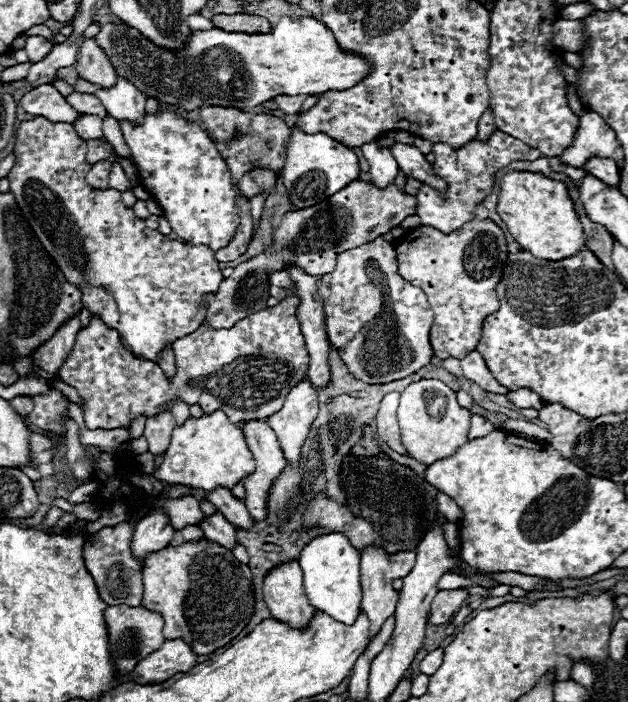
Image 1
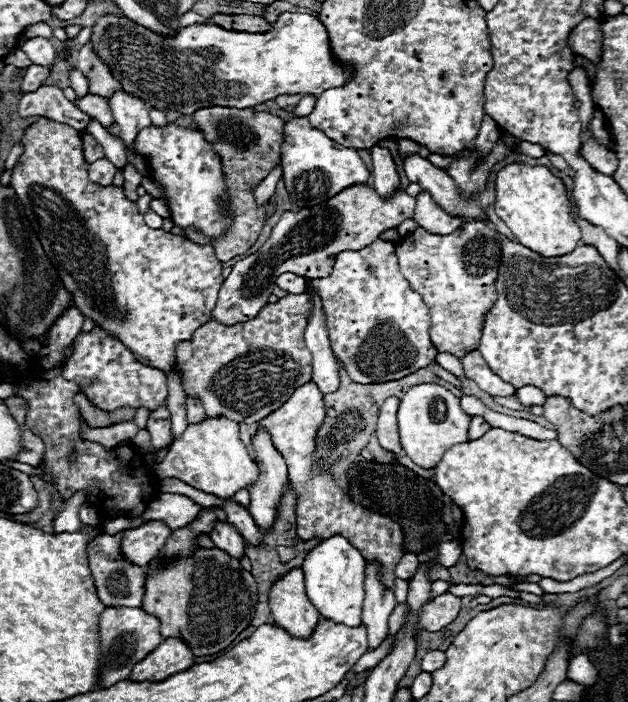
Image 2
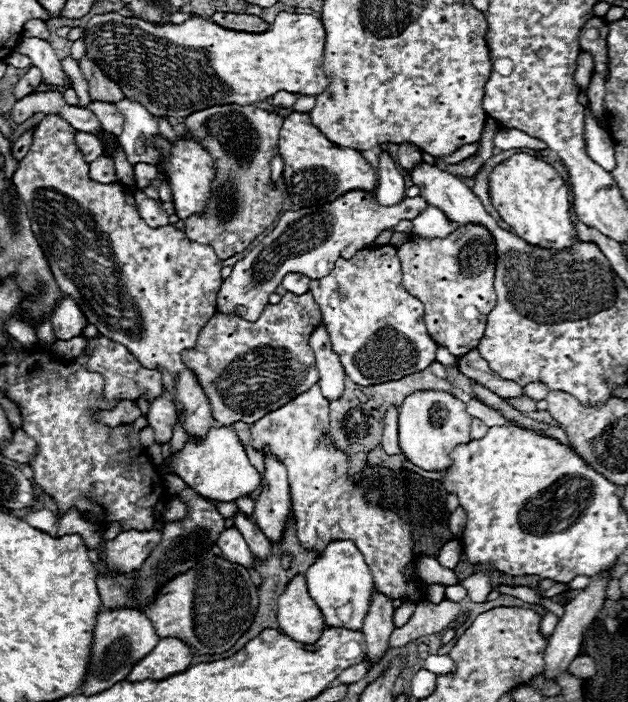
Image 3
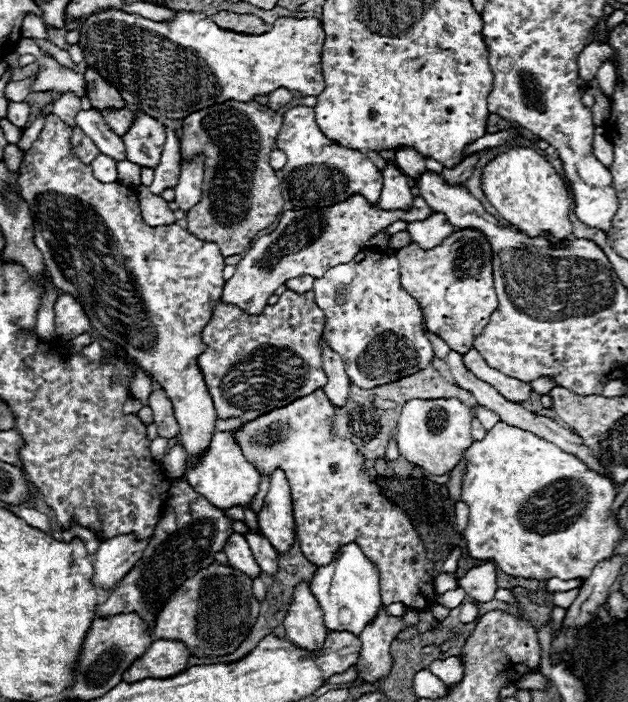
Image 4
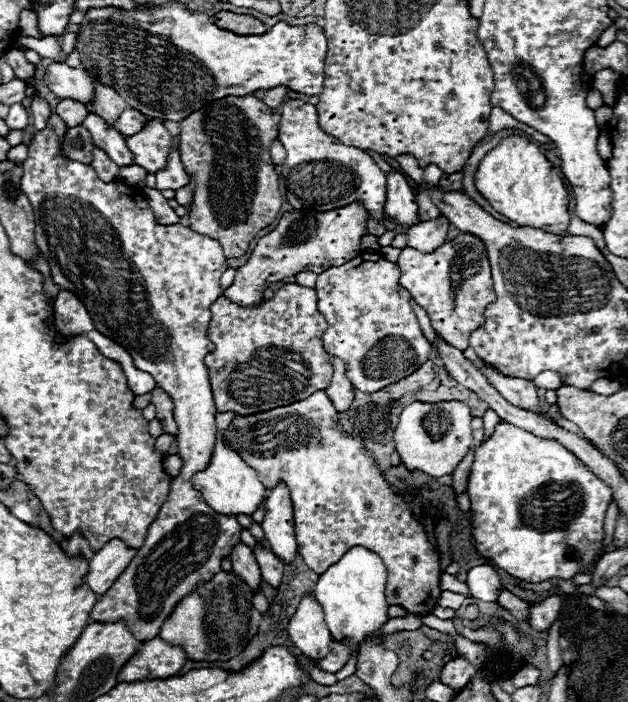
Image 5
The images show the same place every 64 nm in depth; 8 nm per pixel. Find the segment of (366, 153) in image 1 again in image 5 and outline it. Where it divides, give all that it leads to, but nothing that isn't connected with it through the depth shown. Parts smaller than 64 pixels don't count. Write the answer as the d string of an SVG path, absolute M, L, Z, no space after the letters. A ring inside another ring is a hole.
M388 172L386 176L386 202L384 212L396 218L396 224L412 226L420 220L416 218L416 196L400 172Z

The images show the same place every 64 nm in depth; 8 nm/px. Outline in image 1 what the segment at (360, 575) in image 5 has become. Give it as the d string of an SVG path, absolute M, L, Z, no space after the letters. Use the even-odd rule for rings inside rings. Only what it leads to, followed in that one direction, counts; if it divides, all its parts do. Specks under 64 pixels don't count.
M332 532L322 534L308 542L300 552L300 568L304 576L304 592L308 602L332 616L342 624L352 624L358 616L360 602L362 602L362 588L360 588L360 552L350 544L344 534Z

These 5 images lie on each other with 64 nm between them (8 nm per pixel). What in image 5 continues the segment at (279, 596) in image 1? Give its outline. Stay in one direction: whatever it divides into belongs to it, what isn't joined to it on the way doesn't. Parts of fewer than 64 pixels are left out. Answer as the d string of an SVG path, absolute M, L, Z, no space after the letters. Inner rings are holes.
M304 596L292 614L288 626L288 636L294 642L294 646L310 656L310 658L322 658L328 654L330 644L330 630L326 628L322 606L314 600L314 596Z

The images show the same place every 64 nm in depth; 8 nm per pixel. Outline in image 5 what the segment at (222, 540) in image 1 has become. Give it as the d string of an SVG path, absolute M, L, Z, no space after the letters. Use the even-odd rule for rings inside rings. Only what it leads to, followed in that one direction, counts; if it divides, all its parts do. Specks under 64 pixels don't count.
M238 542L230 552L230 560L232 560L232 570L238 572L238 576L242 576L242 580L246 580L246 584L250 584L252 590L256 590L262 582L262 572L252 554L252 548L246 546L244 542Z

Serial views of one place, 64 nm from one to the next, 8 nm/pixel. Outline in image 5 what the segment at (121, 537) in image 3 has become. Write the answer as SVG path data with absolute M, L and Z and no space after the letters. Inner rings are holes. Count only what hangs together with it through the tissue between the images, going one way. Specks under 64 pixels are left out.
M120 538L106 542L90 560L90 572L84 582L96 594L104 594L114 584L114 580L118 580L118 576L128 568L136 554L138 550L130 548Z

